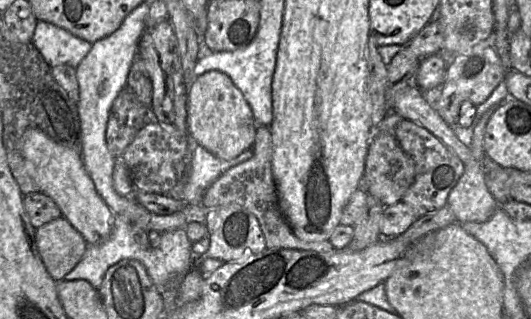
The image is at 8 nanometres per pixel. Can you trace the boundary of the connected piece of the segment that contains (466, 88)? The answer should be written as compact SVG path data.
M493 31L488 39L474 45L467 52L447 55L452 57L447 64L445 79L441 85L440 97L435 105L435 110L448 125L457 125L460 106L463 102L469 101L475 106L480 105L505 79L508 71L496 53L494 42L495 32Z

